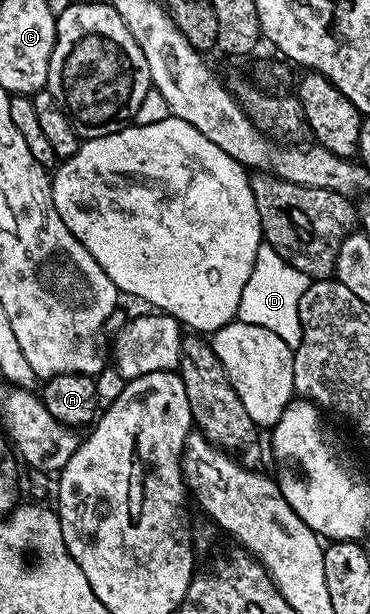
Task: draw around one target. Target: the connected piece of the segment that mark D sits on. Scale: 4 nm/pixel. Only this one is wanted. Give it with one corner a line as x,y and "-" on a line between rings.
260,245
257,259
253,263
253,271
249,275
249,283
245,283
245,291
241,291
238,320
265,327
273,331
273,335
281,335
281,339
285,339
289,346
298,345
303,334
299,304
308,284
307,276
293,268
285,259
281,259
281,255
277,255
277,251
271,245

